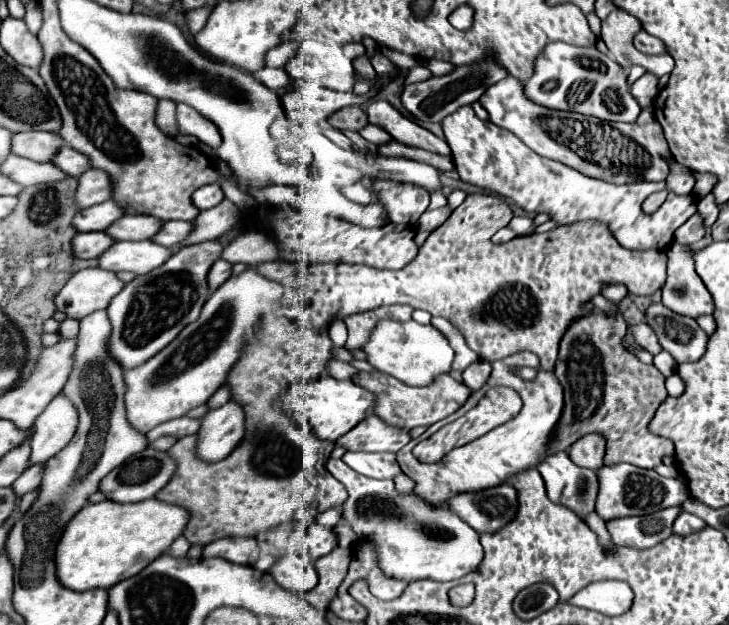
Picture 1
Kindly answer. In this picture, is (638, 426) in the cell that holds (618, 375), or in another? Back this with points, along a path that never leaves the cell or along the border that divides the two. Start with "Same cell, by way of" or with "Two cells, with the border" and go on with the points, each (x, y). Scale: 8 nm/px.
Same cell, by way of (640, 388), (643, 421), (639, 426)

